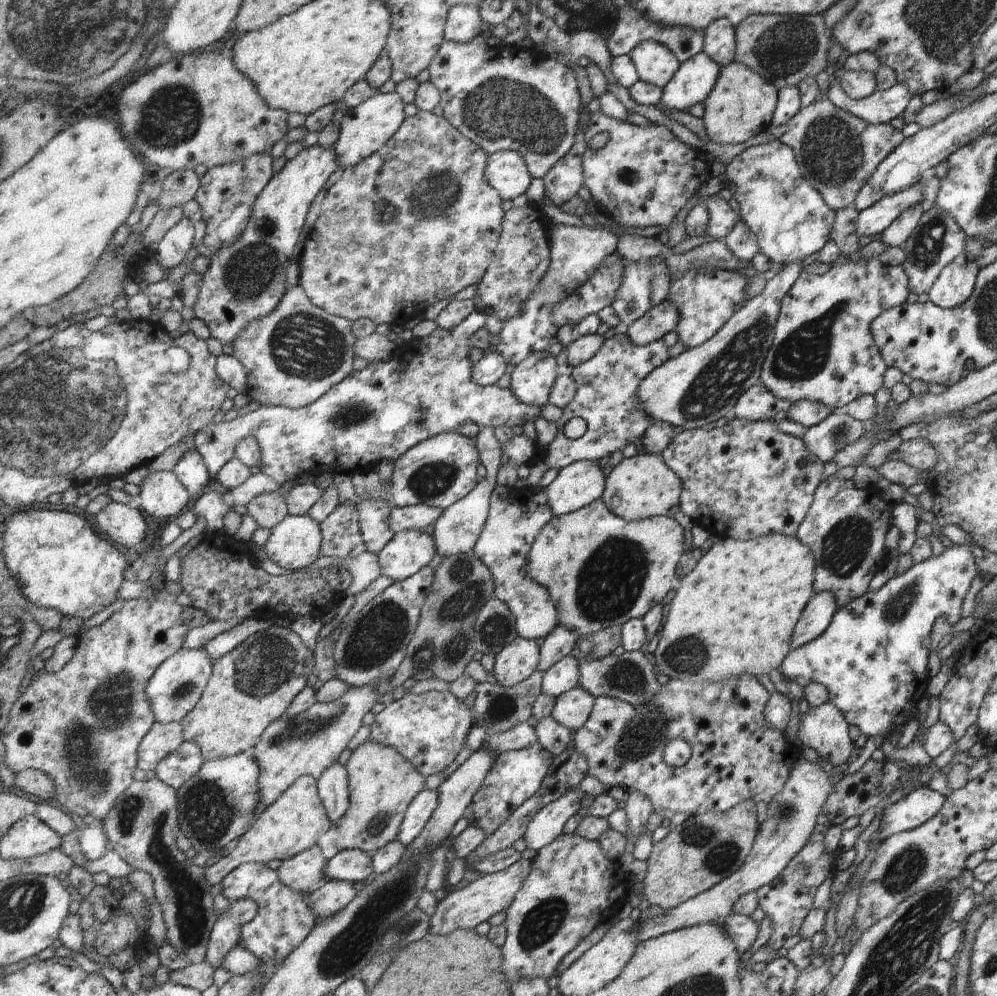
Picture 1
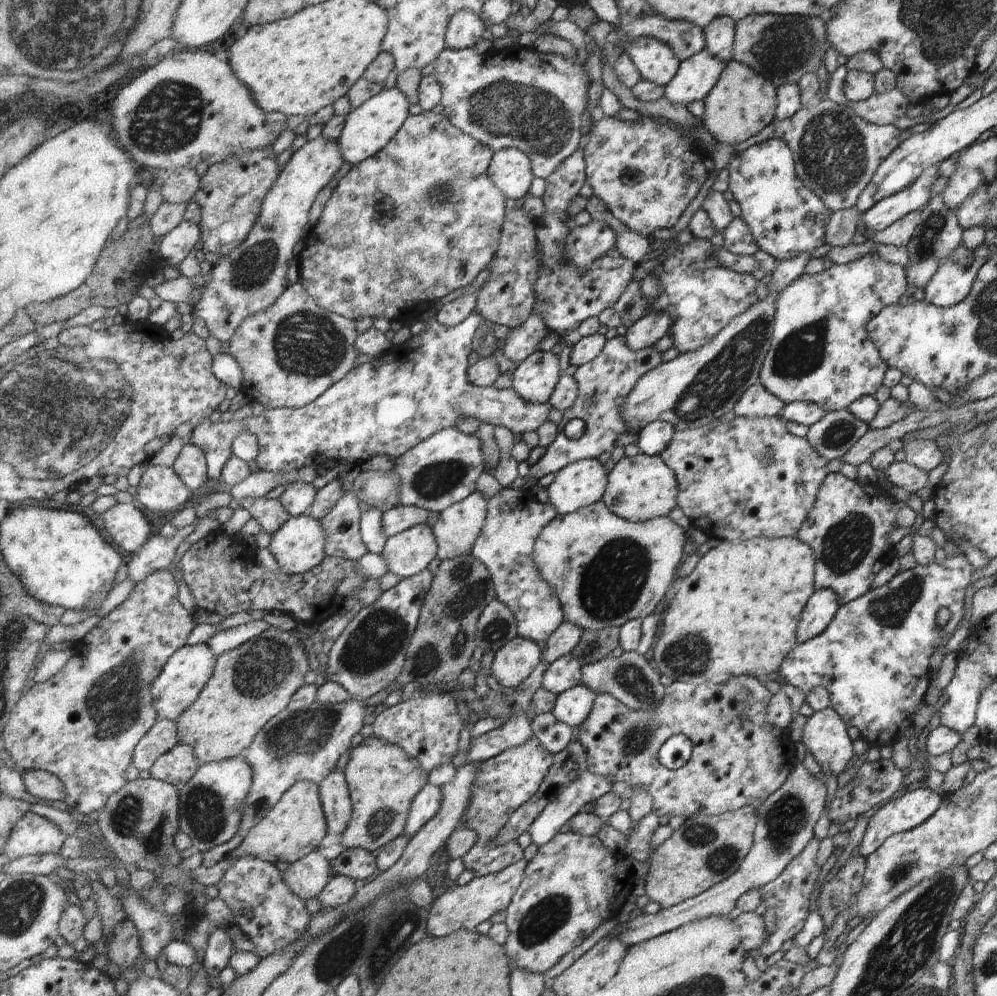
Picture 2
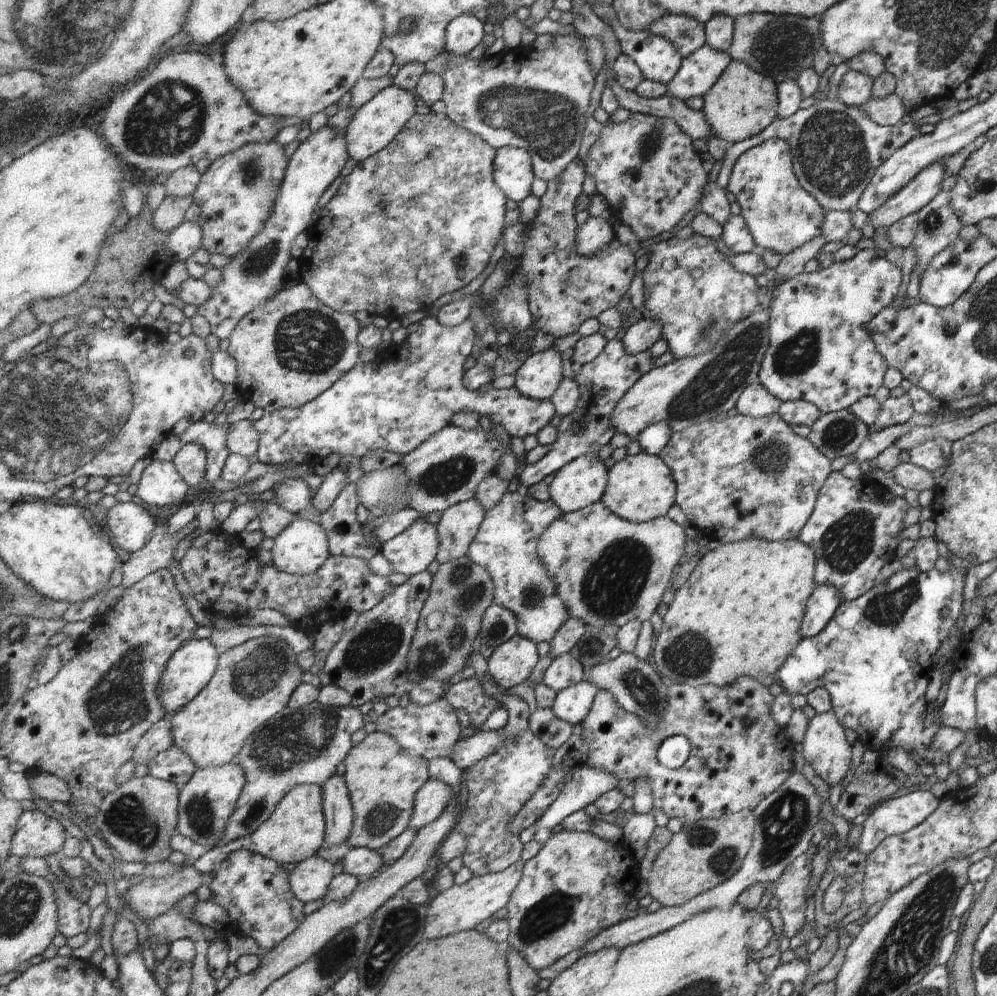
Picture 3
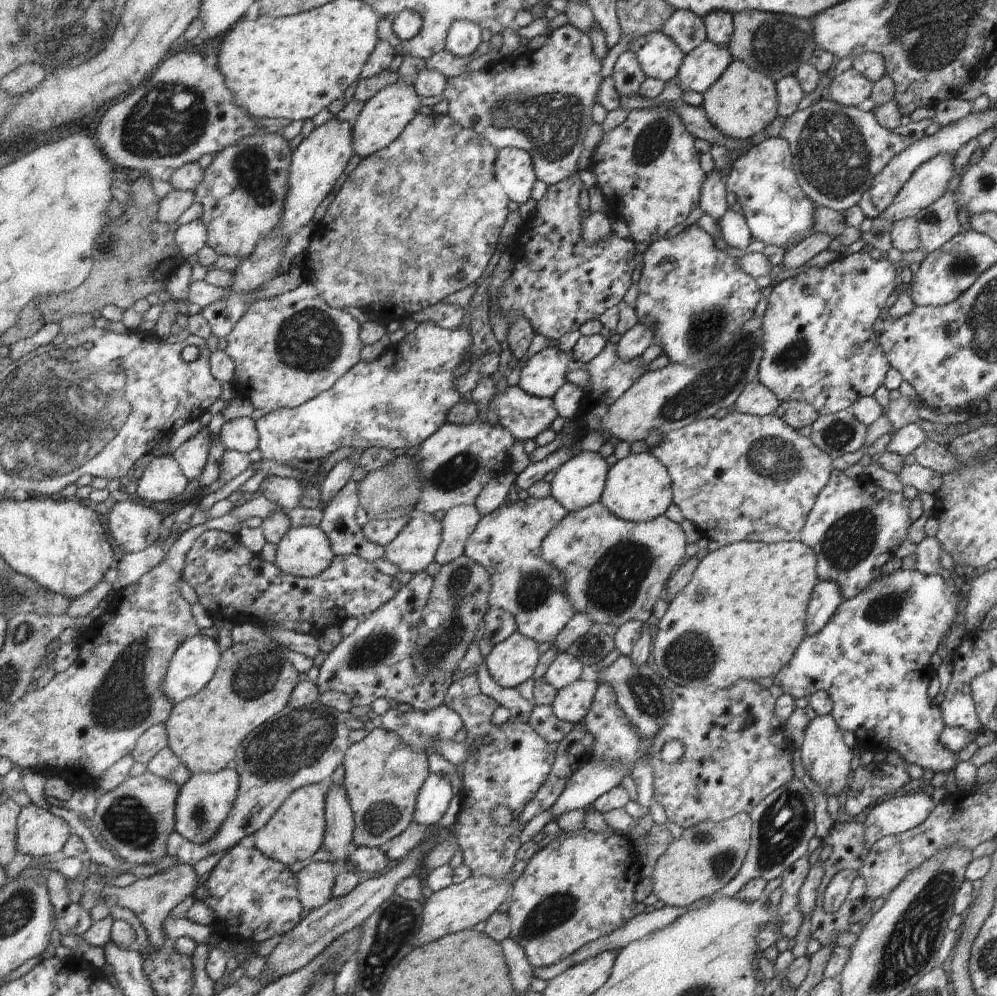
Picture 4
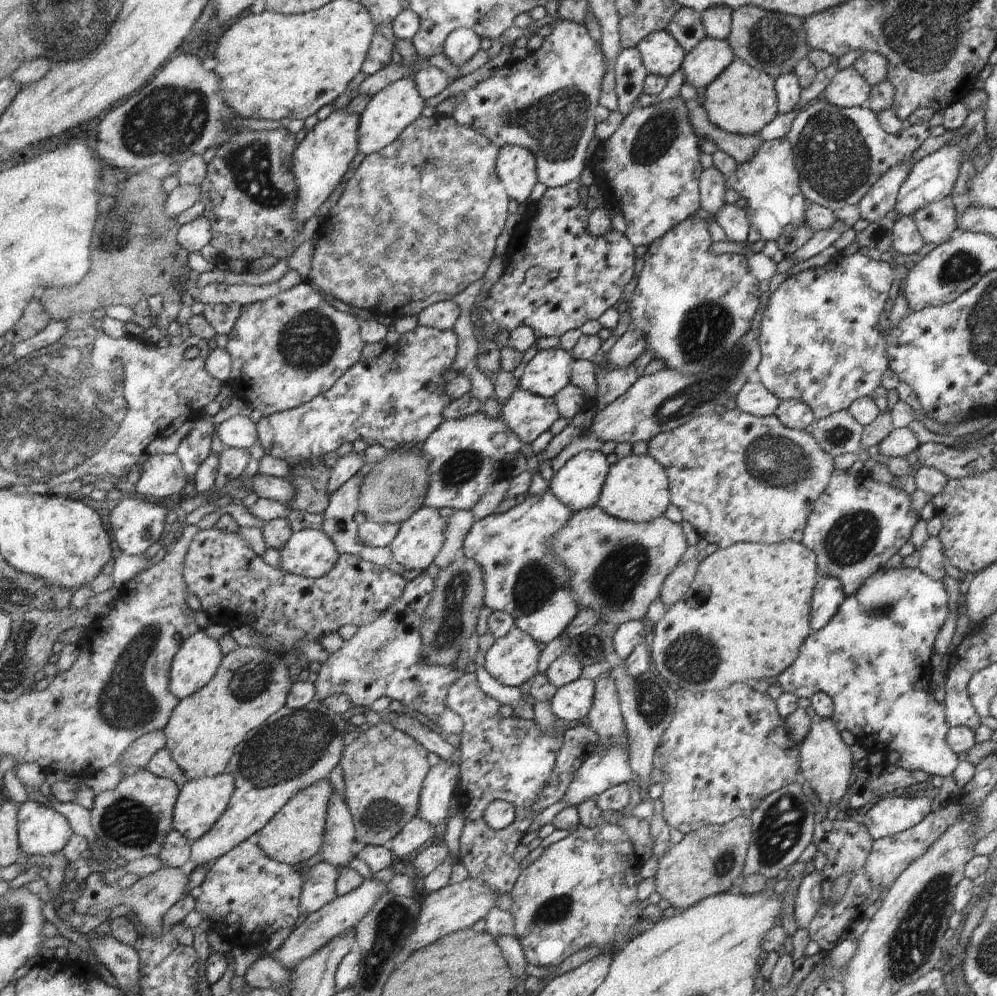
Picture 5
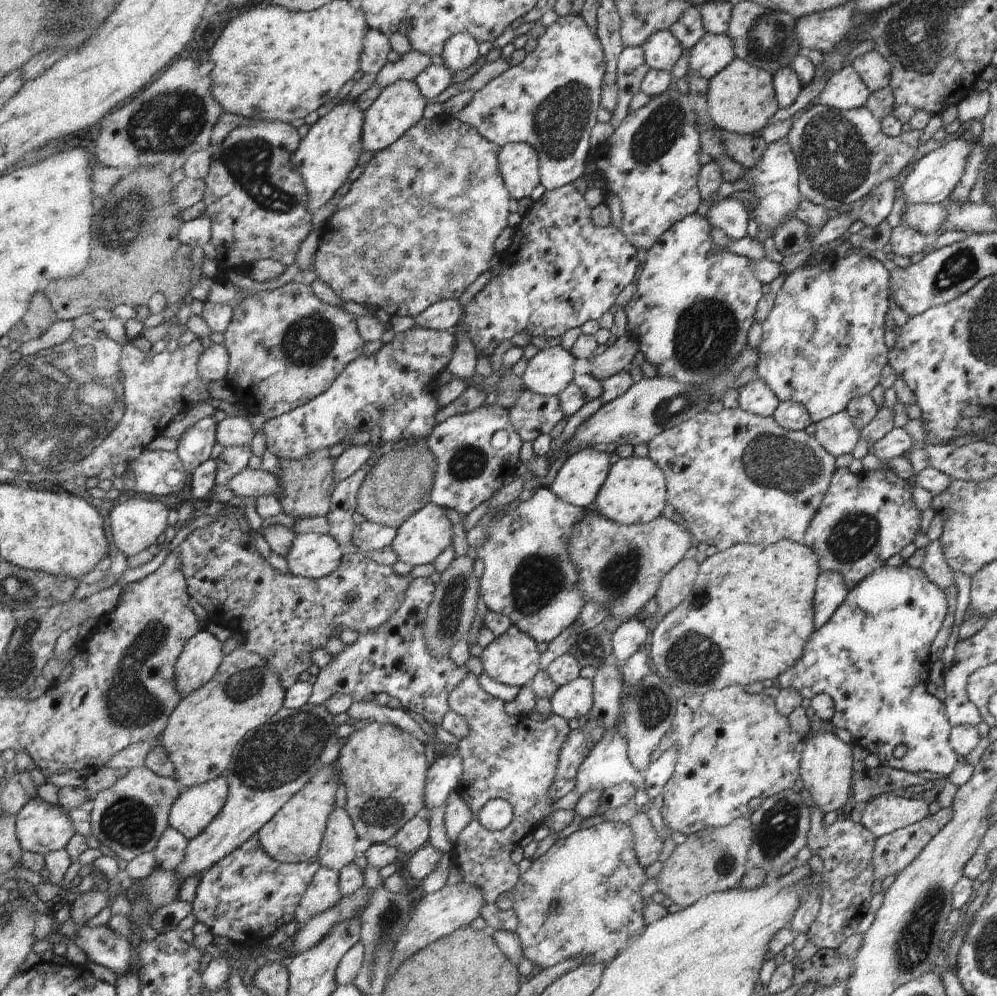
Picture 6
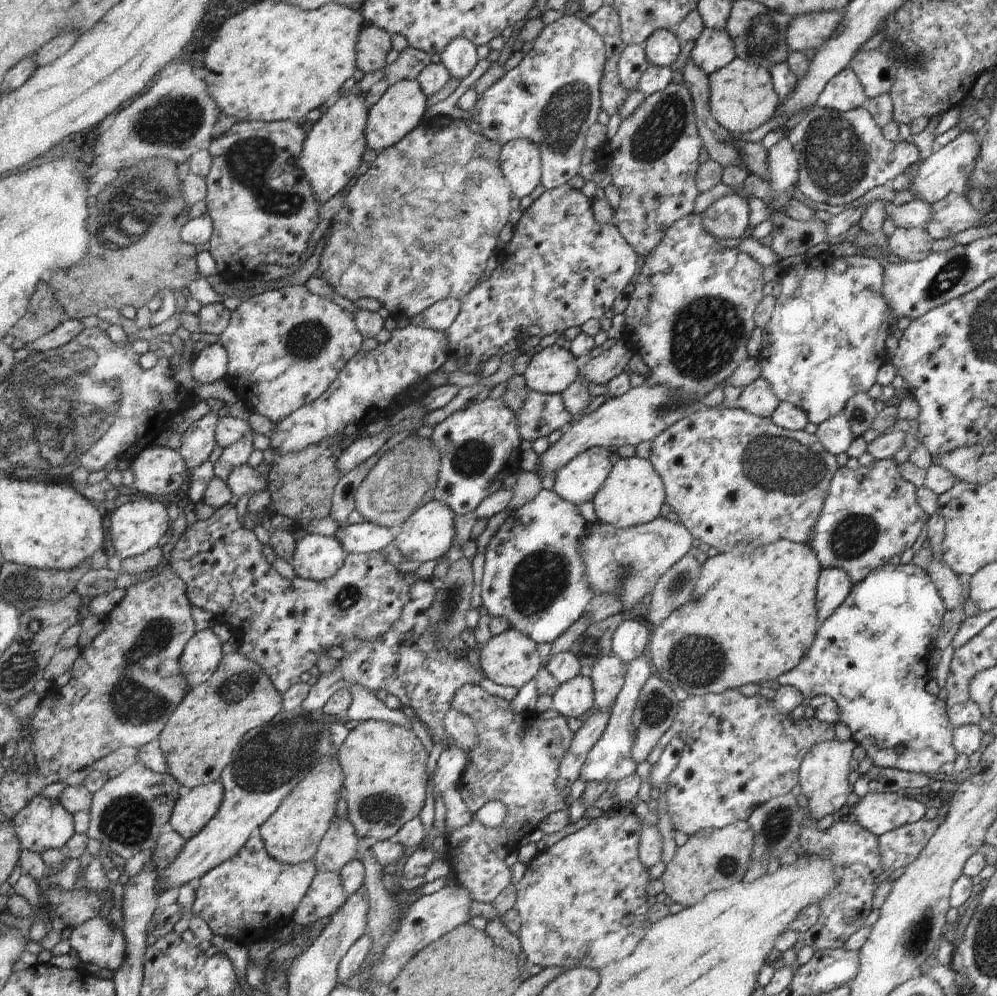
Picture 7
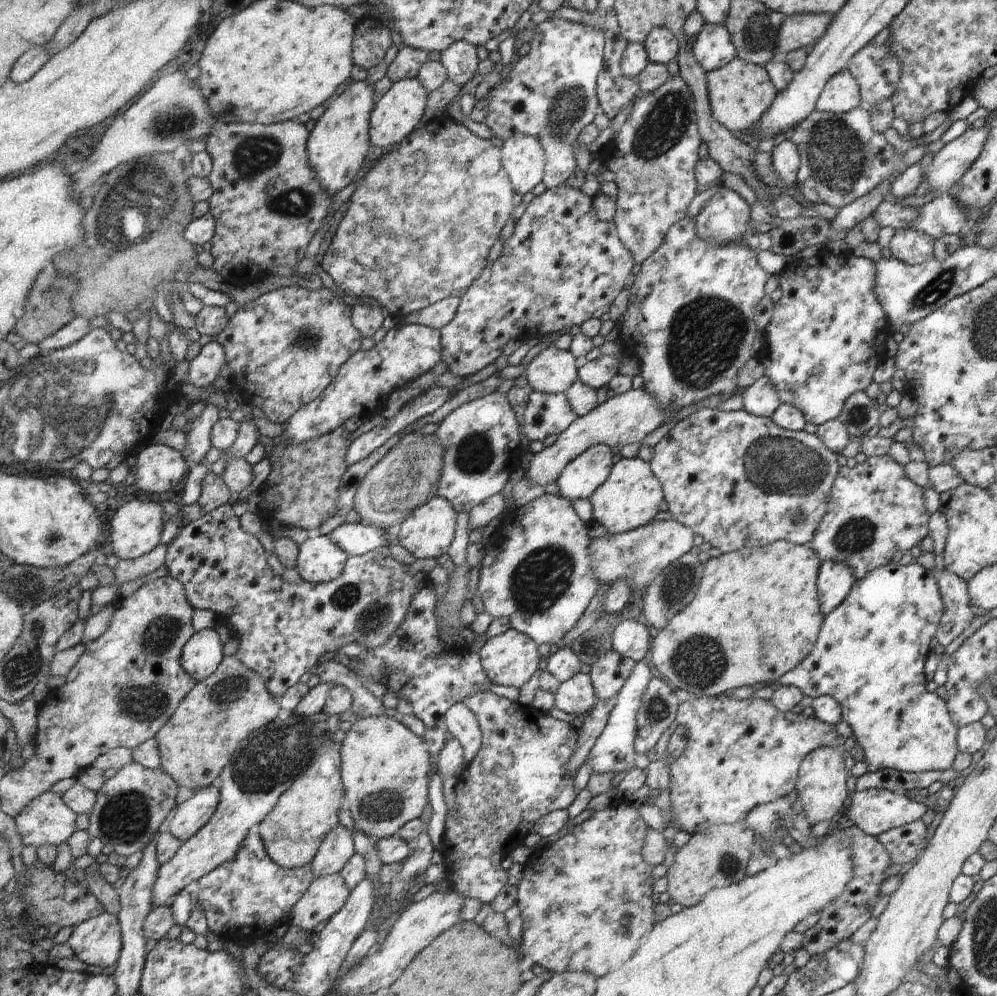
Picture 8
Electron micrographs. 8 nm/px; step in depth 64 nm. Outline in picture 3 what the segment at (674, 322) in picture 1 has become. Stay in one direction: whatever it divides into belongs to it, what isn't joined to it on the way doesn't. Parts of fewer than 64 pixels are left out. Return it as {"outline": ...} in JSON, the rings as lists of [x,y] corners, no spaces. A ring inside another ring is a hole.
{"outline":[[[642,318],[626,330],[621,342],[630,355],[638,355],[649,350],[661,338],[662,323]]]}

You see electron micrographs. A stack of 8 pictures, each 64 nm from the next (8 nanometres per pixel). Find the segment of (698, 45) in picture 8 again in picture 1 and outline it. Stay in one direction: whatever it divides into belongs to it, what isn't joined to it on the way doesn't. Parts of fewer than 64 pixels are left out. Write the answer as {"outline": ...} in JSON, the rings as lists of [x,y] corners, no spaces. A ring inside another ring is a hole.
{"outline":[[[703,51],[682,62],[678,73],[664,86],[663,104],[669,109],[687,111],[693,104],[703,102],[717,80],[719,69]]]}

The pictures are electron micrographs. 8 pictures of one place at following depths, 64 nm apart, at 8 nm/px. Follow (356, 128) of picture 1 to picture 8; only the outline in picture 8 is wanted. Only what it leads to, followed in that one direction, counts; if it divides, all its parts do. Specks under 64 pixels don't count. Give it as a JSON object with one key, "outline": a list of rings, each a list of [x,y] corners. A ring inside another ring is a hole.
{"outline":[[[418,78],[395,81],[391,90],[377,100],[370,123],[370,139],[373,146],[383,150],[406,140],[419,127],[419,122],[426,116],[430,93]]]}

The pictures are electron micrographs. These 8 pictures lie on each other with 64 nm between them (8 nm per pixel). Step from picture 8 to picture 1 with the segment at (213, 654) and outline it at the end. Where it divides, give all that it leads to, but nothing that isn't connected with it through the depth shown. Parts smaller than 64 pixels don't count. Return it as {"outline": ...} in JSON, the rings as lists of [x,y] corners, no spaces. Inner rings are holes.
{"outline":[[[203,648],[181,649],[168,658],[158,668],[158,672],[154,674],[147,687],[156,722],[167,724],[183,720],[198,705],[213,672],[214,662],[210,654]]]}

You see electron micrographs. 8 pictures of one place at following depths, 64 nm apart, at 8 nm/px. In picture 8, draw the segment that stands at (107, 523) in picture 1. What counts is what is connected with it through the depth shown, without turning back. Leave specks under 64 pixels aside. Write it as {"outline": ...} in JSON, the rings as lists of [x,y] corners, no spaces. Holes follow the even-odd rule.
{"outline":[[[133,498],[121,505],[111,519],[112,542],[110,551],[120,559],[136,559],[149,554],[161,544],[163,536],[163,508],[160,502]]]}

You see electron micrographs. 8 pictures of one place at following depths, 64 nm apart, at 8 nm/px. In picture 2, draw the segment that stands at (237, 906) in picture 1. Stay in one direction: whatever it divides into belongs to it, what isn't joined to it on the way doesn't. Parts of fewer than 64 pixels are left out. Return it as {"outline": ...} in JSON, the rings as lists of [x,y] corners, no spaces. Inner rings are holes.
{"outline":[[[221,927],[211,935],[205,959],[205,970],[214,977],[219,976],[227,966],[230,966],[230,958],[233,954],[233,942],[227,933],[228,927]]]}

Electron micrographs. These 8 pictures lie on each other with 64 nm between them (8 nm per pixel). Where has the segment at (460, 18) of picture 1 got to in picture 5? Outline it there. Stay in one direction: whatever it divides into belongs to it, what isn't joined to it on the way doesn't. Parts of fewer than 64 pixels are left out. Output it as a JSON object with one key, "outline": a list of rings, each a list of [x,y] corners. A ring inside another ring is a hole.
{"outline":[[[461,27],[450,34],[444,46],[445,56],[455,66],[467,64],[481,50],[481,37],[474,29]]]}

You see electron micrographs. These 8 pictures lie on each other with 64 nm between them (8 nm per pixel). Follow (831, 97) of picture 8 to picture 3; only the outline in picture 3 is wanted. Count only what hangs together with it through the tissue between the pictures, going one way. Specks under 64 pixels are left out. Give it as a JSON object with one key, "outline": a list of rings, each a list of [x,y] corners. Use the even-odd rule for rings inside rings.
{"outline":[[[848,70],[838,78],[836,99],[844,105],[856,107],[870,99],[873,79],[863,73]]]}

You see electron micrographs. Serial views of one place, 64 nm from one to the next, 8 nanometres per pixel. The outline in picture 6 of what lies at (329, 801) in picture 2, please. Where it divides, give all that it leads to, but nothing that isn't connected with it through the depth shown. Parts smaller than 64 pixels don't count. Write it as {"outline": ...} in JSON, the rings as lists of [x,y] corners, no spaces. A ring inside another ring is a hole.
{"outline":[[[336,804],[318,852],[321,866],[340,871],[353,863],[359,856],[359,852],[355,852],[358,838],[358,831],[350,814]]]}

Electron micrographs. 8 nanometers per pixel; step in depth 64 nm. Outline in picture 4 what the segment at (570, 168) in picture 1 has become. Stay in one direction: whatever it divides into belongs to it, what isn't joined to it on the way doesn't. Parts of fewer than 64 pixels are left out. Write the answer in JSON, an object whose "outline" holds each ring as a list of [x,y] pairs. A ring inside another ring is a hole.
{"outline":[[[578,173],[558,185],[548,187],[545,195],[537,201],[534,214],[517,228],[507,247],[514,268],[496,296],[498,312],[508,325],[527,317],[536,334],[542,334],[547,339],[559,340],[569,332],[580,330],[586,322],[599,318],[609,308],[623,305],[622,300],[633,285],[633,274],[637,270],[639,256],[631,238],[624,239],[613,231],[607,239],[598,243],[587,242],[583,224],[587,210],[583,210],[583,202],[579,202],[579,196],[583,194],[583,178],[579,178]]]}

